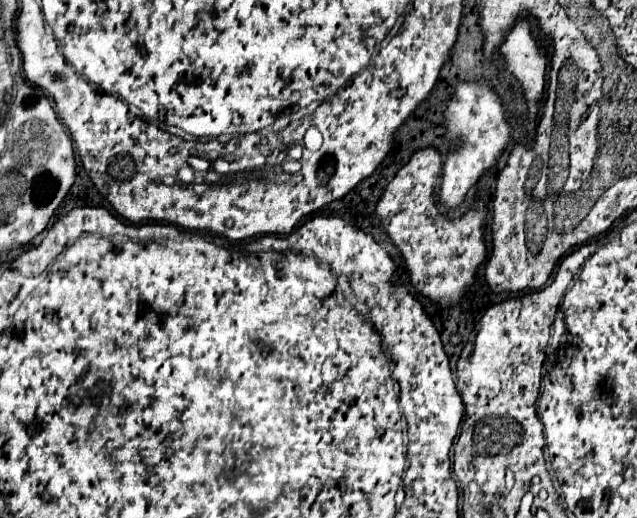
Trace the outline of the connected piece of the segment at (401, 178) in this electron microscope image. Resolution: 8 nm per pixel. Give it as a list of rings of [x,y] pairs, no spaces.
[[[434,146],[416,150],[408,164],[396,172],[396,176],[382,192],[376,204],[376,216],[380,218],[380,228],[398,248],[412,288],[436,302],[440,308],[452,308],[466,296],[480,264],[486,260],[486,202],[476,200],[474,206],[458,218],[442,216],[440,204],[434,198],[442,162],[444,156]]]

